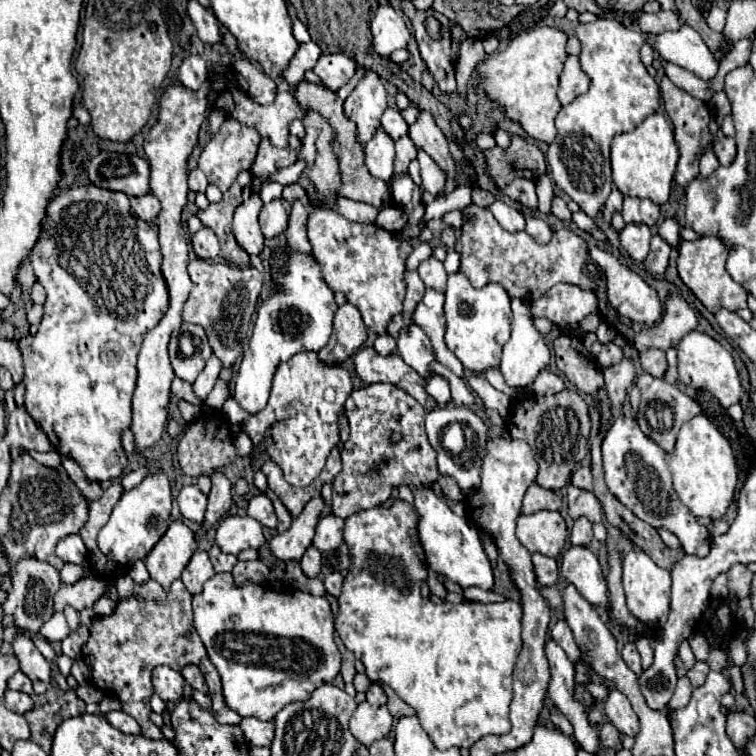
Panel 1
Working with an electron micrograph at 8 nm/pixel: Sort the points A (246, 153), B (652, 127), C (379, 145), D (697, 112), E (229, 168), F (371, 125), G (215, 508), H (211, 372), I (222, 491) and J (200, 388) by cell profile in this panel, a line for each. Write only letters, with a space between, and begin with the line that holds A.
A E
B
C
D
F
G I
H J

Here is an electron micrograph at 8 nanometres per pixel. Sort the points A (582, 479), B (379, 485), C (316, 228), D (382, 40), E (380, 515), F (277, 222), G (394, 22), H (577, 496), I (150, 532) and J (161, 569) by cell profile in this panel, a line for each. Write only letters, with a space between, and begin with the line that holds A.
A
B
C
D G
E
F
H
I
J

